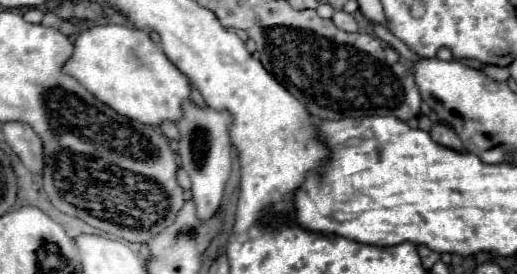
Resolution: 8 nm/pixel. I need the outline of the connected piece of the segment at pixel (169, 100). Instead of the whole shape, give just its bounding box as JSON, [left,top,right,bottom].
[63,24,191,124]

